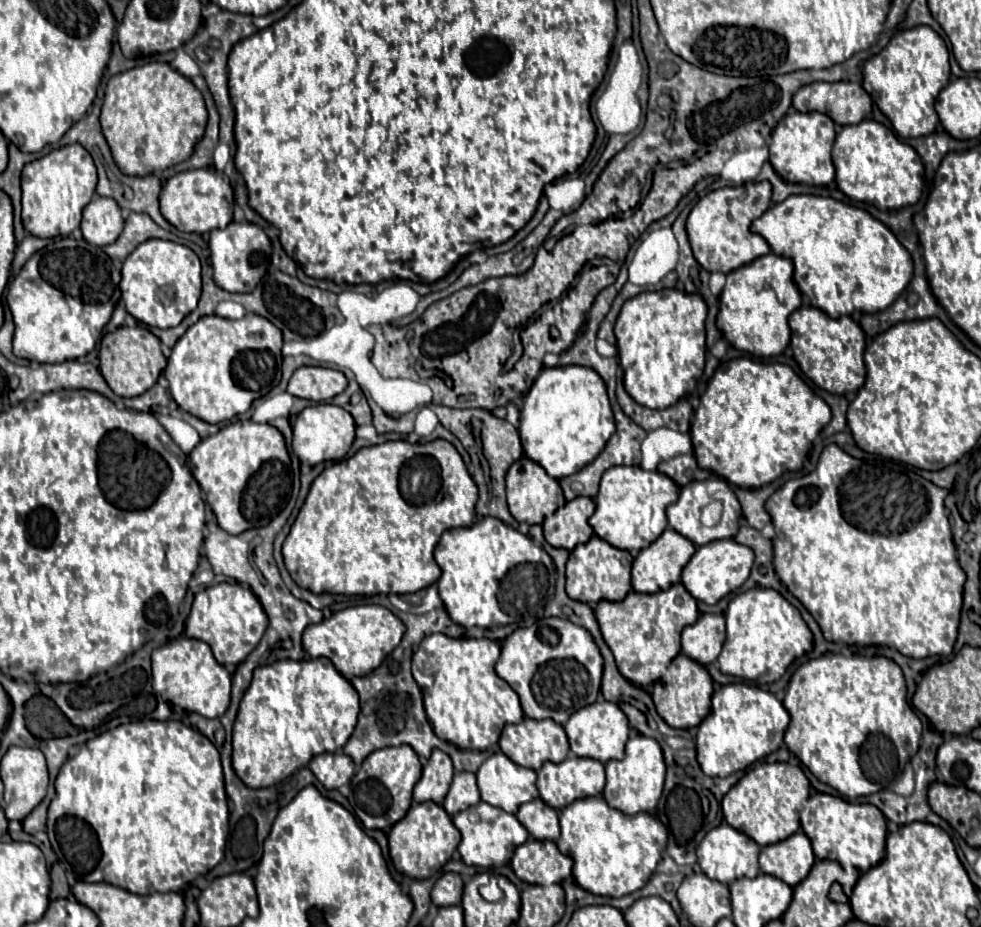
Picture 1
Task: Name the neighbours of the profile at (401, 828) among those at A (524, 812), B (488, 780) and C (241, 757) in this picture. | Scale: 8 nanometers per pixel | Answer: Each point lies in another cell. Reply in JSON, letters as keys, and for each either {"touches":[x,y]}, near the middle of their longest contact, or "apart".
{"A":"apart","B":"apart","C":"apart"}

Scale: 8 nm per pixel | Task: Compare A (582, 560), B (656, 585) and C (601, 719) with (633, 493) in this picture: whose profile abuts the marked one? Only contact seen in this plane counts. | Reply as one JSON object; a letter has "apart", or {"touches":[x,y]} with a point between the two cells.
{"A":{"touches":[612,544]},"B":{"touches":[652,542]},"C":"apart"}

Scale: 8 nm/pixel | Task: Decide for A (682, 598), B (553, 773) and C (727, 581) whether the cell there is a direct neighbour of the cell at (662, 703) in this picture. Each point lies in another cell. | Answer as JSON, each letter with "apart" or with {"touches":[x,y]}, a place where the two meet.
{"A":{"touches":[664,669]},"B":"apart","C":"apart"}

